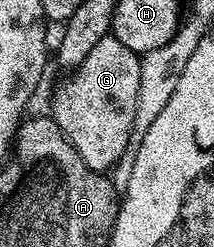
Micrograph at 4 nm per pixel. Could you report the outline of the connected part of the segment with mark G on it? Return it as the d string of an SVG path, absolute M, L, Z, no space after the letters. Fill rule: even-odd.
M108 36L88 52L84 62L66 76L54 90L55 124L66 139L80 152L80 160L99 172L113 171L127 157L130 138L135 137L136 100L140 100L141 57L124 48L120 40Z

